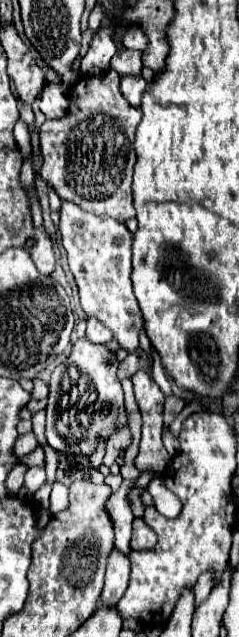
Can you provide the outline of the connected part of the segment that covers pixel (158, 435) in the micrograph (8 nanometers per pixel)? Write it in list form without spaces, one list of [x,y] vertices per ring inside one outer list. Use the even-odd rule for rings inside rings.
[[[136,371],[132,377],[134,395],[142,413],[142,441],[136,457],[138,471],[150,471],[162,475],[170,463],[170,455],[162,445],[162,403],[164,393],[152,381],[146,371]]]

